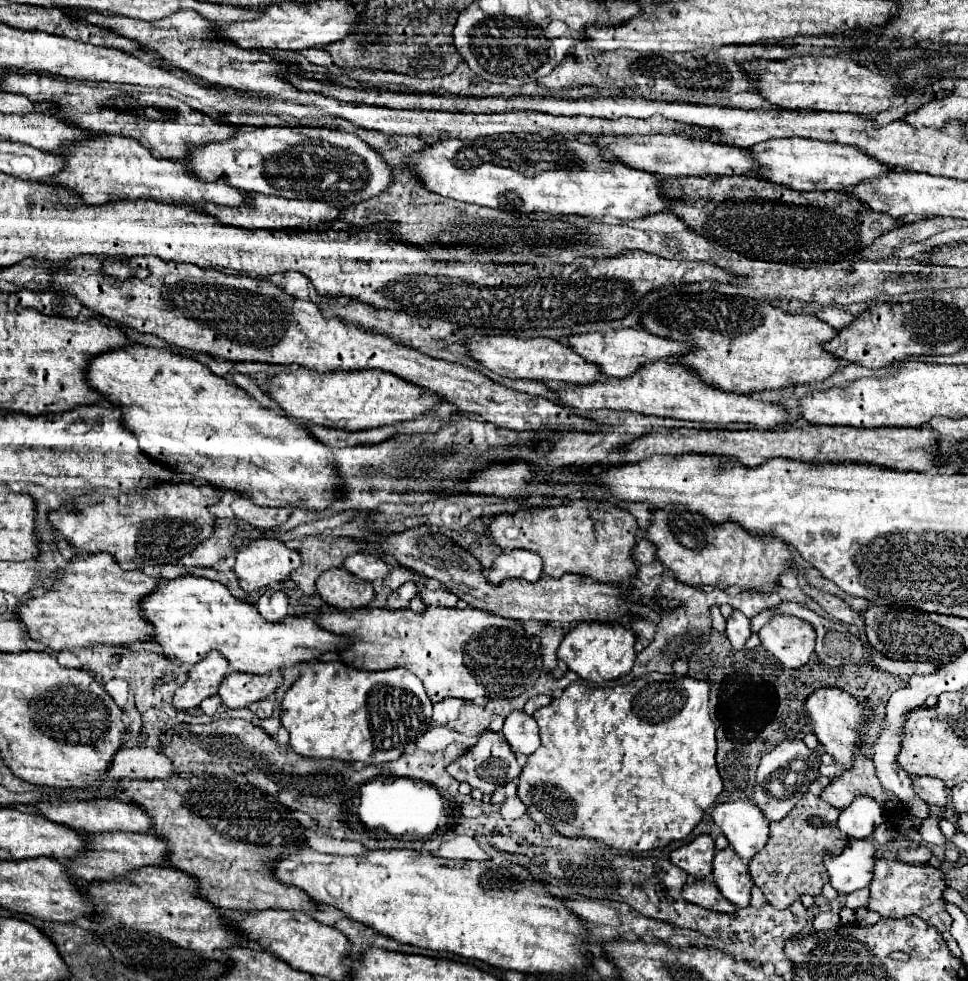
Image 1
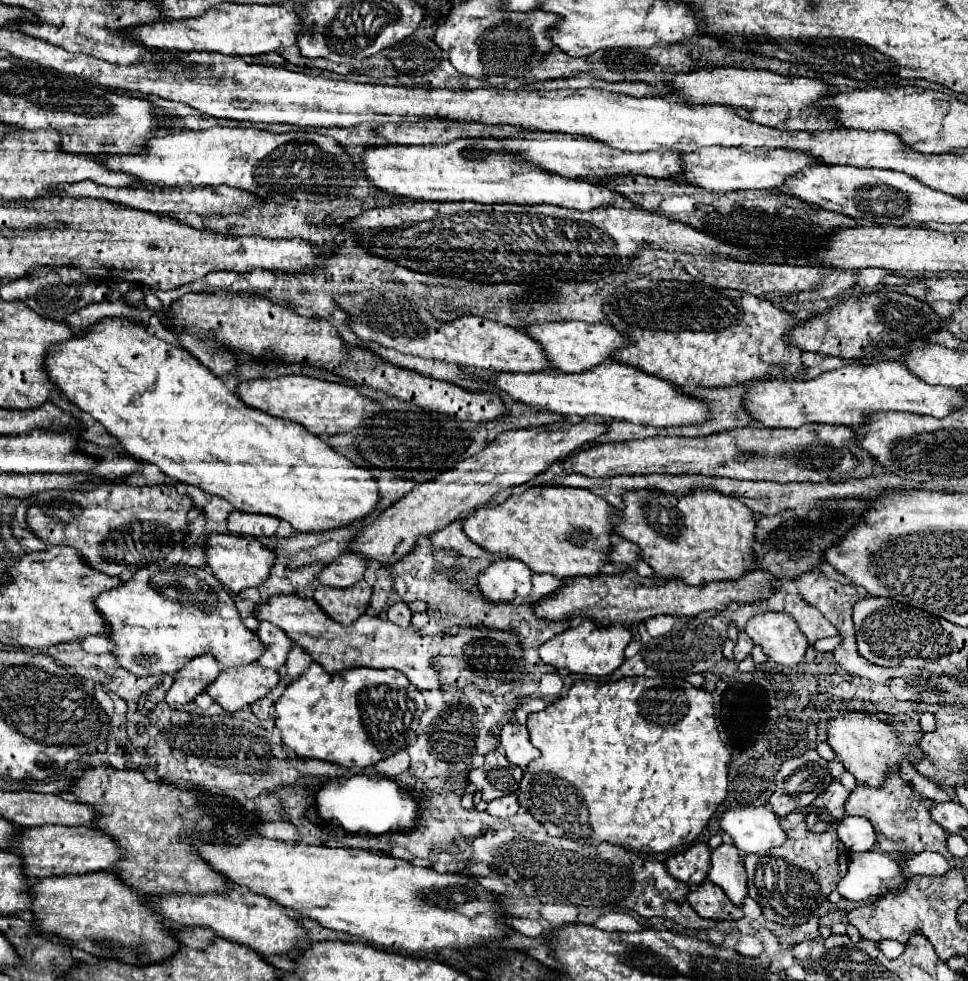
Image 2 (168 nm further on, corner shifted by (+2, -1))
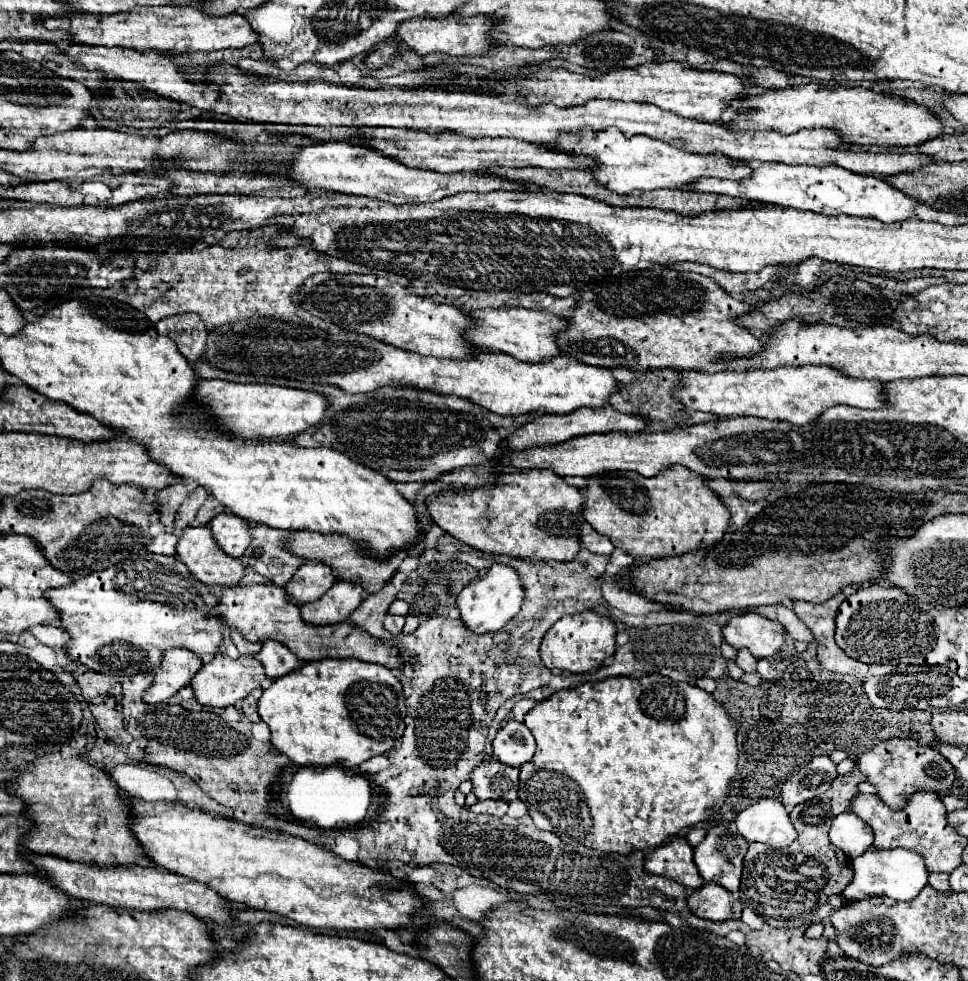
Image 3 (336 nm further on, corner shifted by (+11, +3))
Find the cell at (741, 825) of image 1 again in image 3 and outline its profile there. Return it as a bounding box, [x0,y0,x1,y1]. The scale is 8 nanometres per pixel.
[733,798,795,848]

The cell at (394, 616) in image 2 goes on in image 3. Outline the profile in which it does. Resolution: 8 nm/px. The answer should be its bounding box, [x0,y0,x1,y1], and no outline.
[385,614,405,634]

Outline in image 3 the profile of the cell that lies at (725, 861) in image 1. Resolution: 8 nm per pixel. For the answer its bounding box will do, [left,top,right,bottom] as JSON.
[695,824,749,892]

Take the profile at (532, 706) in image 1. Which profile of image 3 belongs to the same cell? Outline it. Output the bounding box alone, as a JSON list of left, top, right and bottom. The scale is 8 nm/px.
[511,698,535,722]

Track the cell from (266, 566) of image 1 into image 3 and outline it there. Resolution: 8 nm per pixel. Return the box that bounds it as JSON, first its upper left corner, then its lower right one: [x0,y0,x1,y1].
[177,526,245,586]

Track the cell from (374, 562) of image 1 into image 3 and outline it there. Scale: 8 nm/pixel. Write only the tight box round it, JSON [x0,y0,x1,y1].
[285,560,337,606]

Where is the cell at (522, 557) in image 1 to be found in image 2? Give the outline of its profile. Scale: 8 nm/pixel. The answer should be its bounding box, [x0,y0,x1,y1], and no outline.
[478,560,532,604]

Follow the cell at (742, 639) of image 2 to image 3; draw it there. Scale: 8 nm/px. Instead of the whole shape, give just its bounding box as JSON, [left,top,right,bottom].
[735,648,755,672]

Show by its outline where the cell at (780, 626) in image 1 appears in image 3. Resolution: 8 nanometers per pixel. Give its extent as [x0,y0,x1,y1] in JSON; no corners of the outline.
[723,612,785,658]

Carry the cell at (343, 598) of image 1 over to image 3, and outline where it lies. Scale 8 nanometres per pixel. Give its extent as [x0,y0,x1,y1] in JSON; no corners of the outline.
[301,582,363,626]

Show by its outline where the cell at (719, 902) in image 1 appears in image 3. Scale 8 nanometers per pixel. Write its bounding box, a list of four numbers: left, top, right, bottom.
[687,884,743,922]

